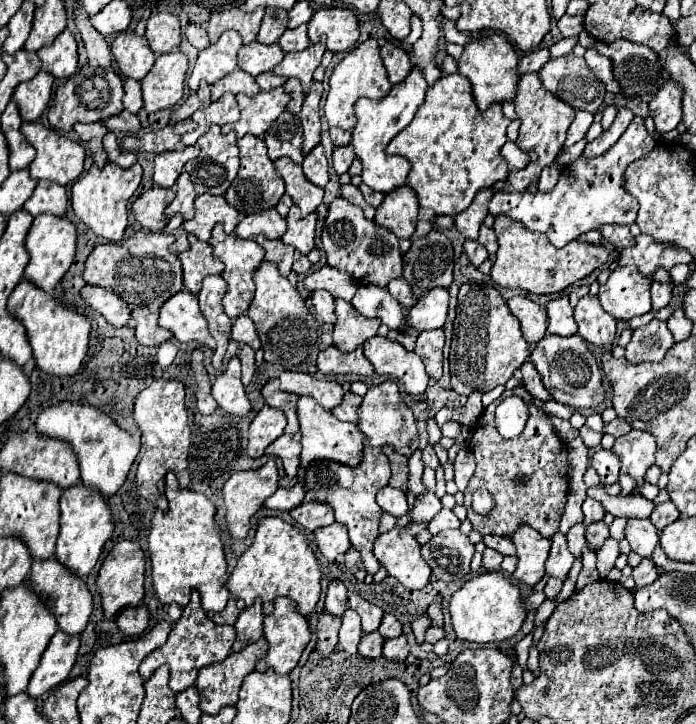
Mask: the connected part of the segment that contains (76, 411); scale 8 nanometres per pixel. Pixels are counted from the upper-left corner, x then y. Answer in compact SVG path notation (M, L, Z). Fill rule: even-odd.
M62 401L56 405L46 407L36 421L38 433L50 435L54 439L64 439L72 445L80 471L82 471L82 483L88 487L94 487L102 491L102 495L112 497L126 481L128 471L140 451L140 441L134 439L130 433L120 429L104 411L82 403L82 401Z

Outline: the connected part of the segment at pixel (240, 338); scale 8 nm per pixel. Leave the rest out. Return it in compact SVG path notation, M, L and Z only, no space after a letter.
M242 315L242 317L236 319L236 323L232 327L232 339L238 341L240 345L250 345L254 351L260 349L260 339L258 339L256 327L248 319L248 315Z

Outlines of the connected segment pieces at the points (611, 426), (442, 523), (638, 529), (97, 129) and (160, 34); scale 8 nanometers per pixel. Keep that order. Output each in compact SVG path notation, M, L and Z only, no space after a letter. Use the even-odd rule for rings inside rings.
M616 417L614 421L610 421L610 423L604 425L604 431L602 433L610 433L614 437L620 437L620 435L626 435L628 431L632 431L630 423L626 423L622 417Z
M442 509L430 523L428 523L428 529L432 535L444 531L444 529L458 529L460 527L460 519L454 515L452 509Z
M628 519L624 537L632 551L636 551L640 557L650 557L658 543L658 529L650 523L650 519Z
M76 123L74 131L78 133L82 143L90 143L90 141L102 141L102 137L108 133L108 129L104 127L104 123Z
M156 13L146 23L146 39L156 55L176 51L180 47L180 21L172 13Z

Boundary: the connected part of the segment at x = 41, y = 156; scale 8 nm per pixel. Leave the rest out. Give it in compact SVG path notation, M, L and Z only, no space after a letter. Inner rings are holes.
M32 121L32 123L22 123L20 133L32 143L32 147L36 149L36 159L30 163L30 175L32 179L40 181L40 179L50 179L58 185L68 185L72 181L76 181L82 173L82 165L84 165L84 147L60 133L56 133L54 129L42 125L40 121Z

